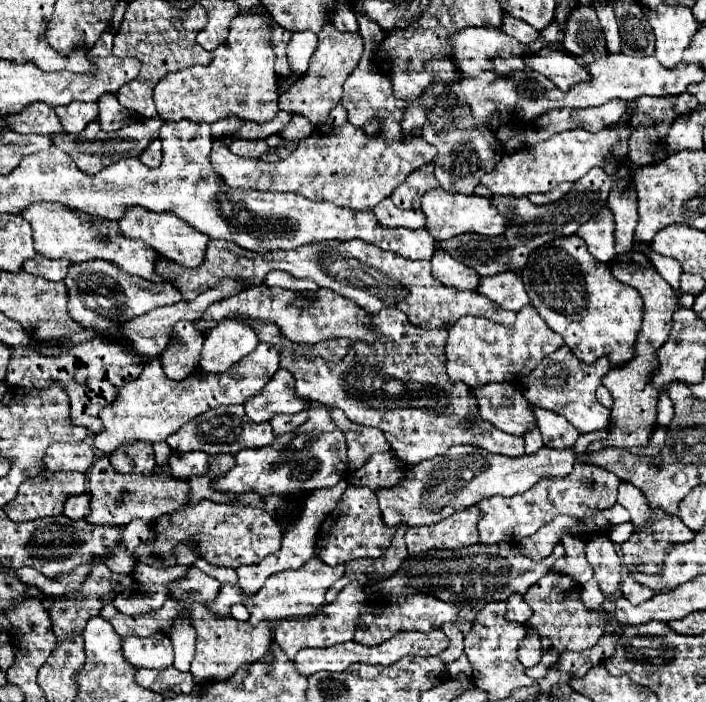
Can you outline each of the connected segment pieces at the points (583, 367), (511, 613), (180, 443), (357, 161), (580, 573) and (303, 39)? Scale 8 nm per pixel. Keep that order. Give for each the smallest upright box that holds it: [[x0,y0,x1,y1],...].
[[519,345,609,433],[505,593,531,623],[167,405,275,455],[211,123,437,211],[553,553,593,583],[279,31,317,93]]

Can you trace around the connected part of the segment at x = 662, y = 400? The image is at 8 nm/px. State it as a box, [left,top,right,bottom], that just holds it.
[657,393,673,427]

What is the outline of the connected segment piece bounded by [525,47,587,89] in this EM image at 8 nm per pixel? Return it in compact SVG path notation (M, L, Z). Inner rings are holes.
M543 47L525 59L527 67L549 77L559 89L569 89L579 81L587 81L587 71L567 51Z

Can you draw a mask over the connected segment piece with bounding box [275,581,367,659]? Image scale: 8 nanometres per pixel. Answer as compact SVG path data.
M351 581L345 589L339 591L337 599L325 607L321 607L321 611L309 619L287 619L281 621L275 629L275 641L281 645L281 649L287 653L287 657L295 657L297 651L305 649L305 647L331 647L337 643L345 643L351 641L355 635L355 627L363 607L367 604L367 593L365 587L359 585L359 581Z

